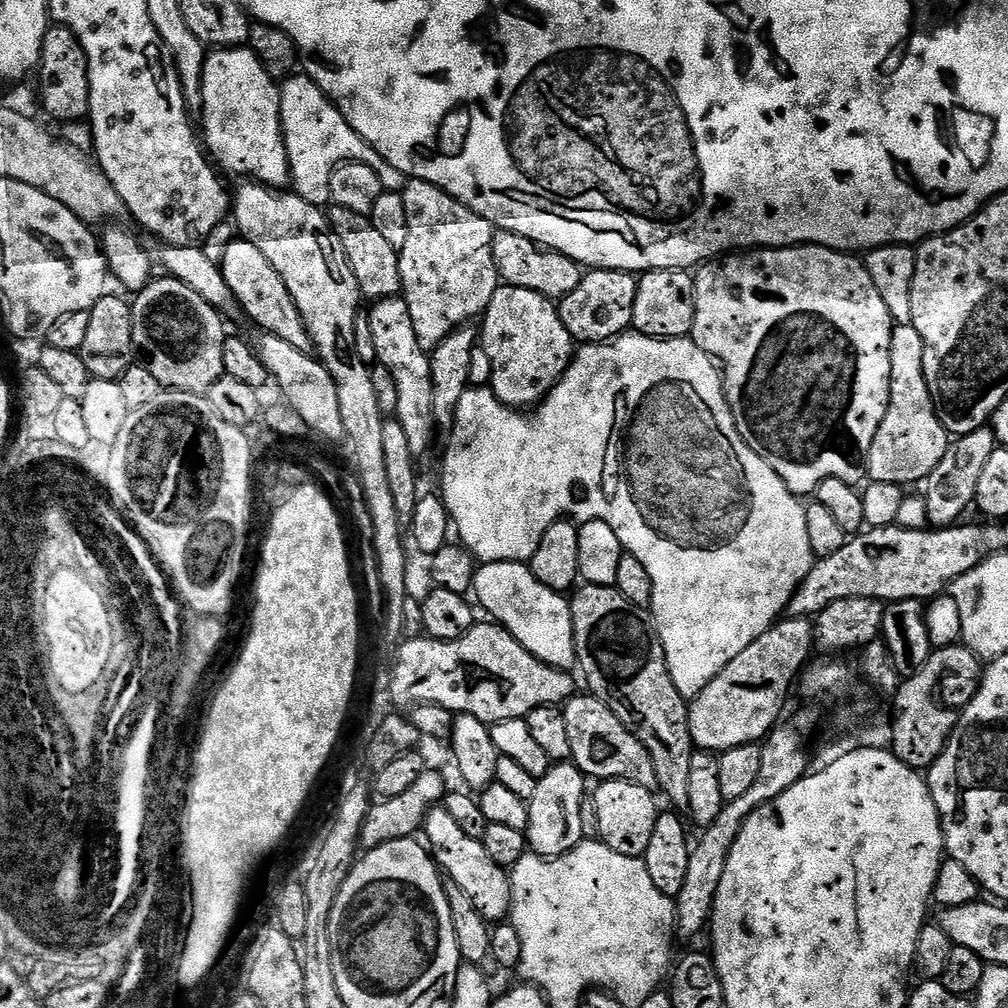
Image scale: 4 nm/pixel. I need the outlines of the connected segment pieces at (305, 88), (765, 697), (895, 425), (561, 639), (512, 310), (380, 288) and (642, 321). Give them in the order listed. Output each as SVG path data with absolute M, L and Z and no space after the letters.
M293 74L280 84L280 121L288 155L291 191L306 202L316 204L325 199L332 172L339 164L365 164L378 174L386 192L403 193L406 178L402 170L390 166L378 150L374 150L346 122L336 105L306 74Z
M784 618L773 624L770 630L766 630L766 634L750 642L750 646L746 646L746 650L742 650L742 654L738 654L738 658L734 658L734 662L730 662L726 670L719 672L710 682L710 686L706 686L706 690L702 690L702 694L698 694L695 700L689 703L688 721L693 745L699 751L719 754L734 750L734 746L760 744L768 733L777 727L781 719L780 711L788 700L788 691L795 680L797 683L798 677L813 659L812 652L814 653L814 624L811 619Z
M896 324L890 334L890 402L878 434L874 434L874 446L868 455L867 479L871 483L890 482L901 486L927 481L929 474L942 462L950 437L938 422L930 390L926 386L926 374L922 370L922 337L910 324Z
M527 563L480 564L476 569L472 592L480 599L479 607L484 607L492 615L489 617L507 630L527 652L534 654L534 658L551 668L572 670L577 667L569 597L550 590L550 586L542 586Z
M501 286L490 298L482 323L478 340L490 358L493 394L517 410L527 409L527 404L539 405L564 377L574 355L574 341L570 330L562 326L559 307L534 290Z
M332 206L329 209L326 212L328 224L334 230L338 242L342 242L342 250L350 262L350 270L354 270L361 297L365 301L375 302L400 296L400 253L382 239L378 230L374 230L372 217L354 214L354 210L346 210L346 206Z
M654 268L636 281L632 328L655 340L683 340L691 337L696 303L693 273L675 268Z

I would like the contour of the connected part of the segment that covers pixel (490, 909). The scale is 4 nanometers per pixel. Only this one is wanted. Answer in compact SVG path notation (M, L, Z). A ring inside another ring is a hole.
M436 806L433 812L431 809L425 815L422 836L431 851L432 859L443 869L447 879L458 882L458 886L466 890L470 902L474 902L474 910L478 910L484 920L504 922L509 919L512 911L512 881L505 868L498 866L498 862L486 854L483 840L469 838L443 806Z

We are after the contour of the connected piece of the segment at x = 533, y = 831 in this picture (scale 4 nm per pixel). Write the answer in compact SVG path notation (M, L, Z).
M556 762L547 774L536 781L534 798L528 801L528 830L526 844L537 856L565 856L574 850L585 839L582 830L582 802L586 798L584 792L586 777L571 762Z

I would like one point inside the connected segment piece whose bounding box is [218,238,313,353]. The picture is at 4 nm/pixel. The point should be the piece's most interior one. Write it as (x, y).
(258, 291)

